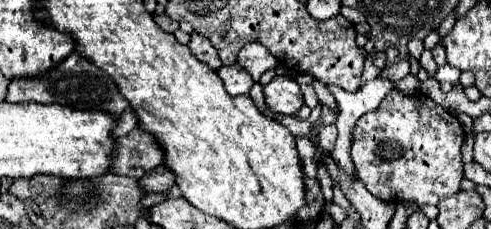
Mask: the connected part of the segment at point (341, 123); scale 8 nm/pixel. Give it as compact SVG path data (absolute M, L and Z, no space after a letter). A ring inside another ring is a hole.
M375 77L355 93L347 93L335 85L327 85L327 89L331 91L331 95L335 97L337 107L339 107L339 117L335 123L339 129L339 137L337 137L337 143L335 143L335 149L331 151L331 155L341 165L343 171L353 175L355 169L353 169L353 161L349 155L353 125L363 113L379 107L383 97L395 89L395 81L385 79L385 77Z

